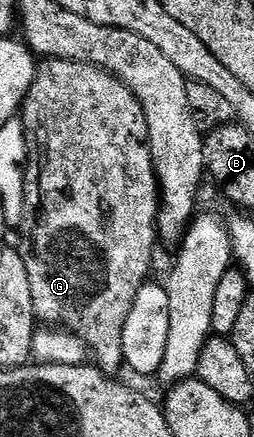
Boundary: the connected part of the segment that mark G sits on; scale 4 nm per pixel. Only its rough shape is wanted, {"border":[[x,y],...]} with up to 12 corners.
{"border":[[45,59],[25,126],[33,314],[96,366],[159,247],[140,101]]}

